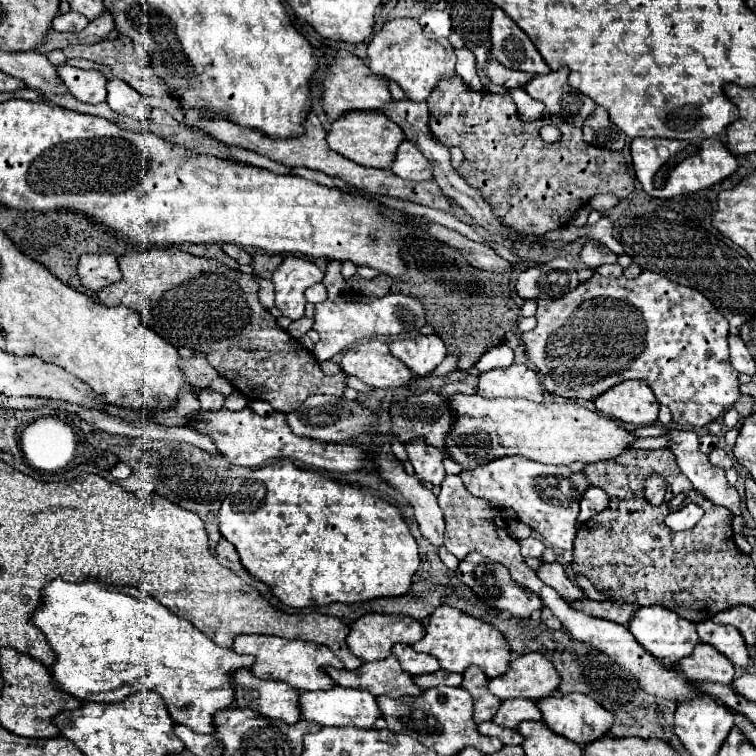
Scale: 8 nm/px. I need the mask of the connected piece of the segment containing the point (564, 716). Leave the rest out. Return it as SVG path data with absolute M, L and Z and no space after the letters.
M571 693L571 695L549 695L541 701L537 701L537 709L543 715L545 725L549 725L549 729L553 729L557 735L563 735L579 745L591 743L599 737L603 737L607 733L607 729L613 723L613 715L607 713L597 701L593 701L591 697L585 697L581 693Z

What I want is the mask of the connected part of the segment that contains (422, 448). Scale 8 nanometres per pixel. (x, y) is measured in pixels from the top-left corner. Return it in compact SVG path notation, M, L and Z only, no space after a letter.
M407 441L405 449L419 479L429 481L433 485L443 483L445 469L443 469L443 453L439 449L425 445L425 441Z

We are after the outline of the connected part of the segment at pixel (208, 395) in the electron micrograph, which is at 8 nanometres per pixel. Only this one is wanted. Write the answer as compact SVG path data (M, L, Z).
M203 389L199 395L199 401L201 401L201 407L203 409L209 409L209 411L217 411L221 407L225 407L225 395L221 393L215 393L215 391L209 391L209 389Z

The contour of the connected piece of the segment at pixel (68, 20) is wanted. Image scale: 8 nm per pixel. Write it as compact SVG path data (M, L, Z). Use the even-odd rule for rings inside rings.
M61 13L55 17L53 21L53 29L55 31L63 31L63 33L73 33L73 31L81 31L85 29L89 21L83 17L83 15L77 15L77 13Z

